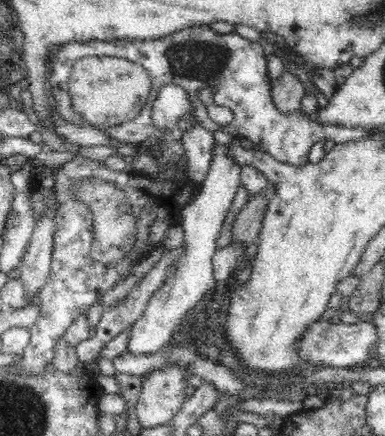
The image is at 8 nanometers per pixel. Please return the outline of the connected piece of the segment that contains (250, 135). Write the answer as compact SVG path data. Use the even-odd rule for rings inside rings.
M208 25L184 28L178 32L154 40L114 39L109 41L99 41L92 39L86 40L85 42L68 42L68 44L59 44L59 46L53 48L48 56L48 61L51 65L48 78L51 85L50 93L52 101L56 104L57 114L60 114L60 117L70 125L78 125L81 127L91 126L91 124L83 120L80 113L74 111L74 107L72 107L72 103L70 103L69 95L69 78L73 64L87 56L120 57L131 60L135 63L140 63L140 65L148 71L153 87L150 91L145 108L136 118L122 122L122 124L113 127L108 127L105 132L116 143L134 144L135 146L144 147L147 143L153 140L159 142L159 144L161 144L160 164L174 162L174 160L178 160L178 158L184 154L185 148L182 142L182 134L184 134L186 130L194 128L194 126L201 126L202 128L211 130L215 134L217 131L222 130L228 132L228 134L232 134L234 137L244 137L248 144L247 148L255 147L258 150L267 152L270 156L273 156L276 160L279 160L284 164L292 164L296 166L309 162L308 153L310 152L310 148L312 148L316 142L320 142L320 140L328 140L328 138L330 138L330 140L333 140L336 145L346 144L346 142L356 142L356 140L362 140L362 138L368 136L368 129L365 129L364 127L344 127L338 126L337 124L322 124L318 120L317 112L308 115L302 113L301 110L290 112L290 114L284 114L283 112L278 111L276 105L274 105L274 102L272 101L272 80L268 78L268 75L270 74L267 69L267 57L264 55L264 51L262 51L262 43L260 41L248 40L238 32L219 34ZM170 83L176 84L186 90L186 93L190 96L193 110L190 111L190 114L188 114L186 118L182 118L182 120L178 122L178 126L176 126L174 130L170 130L170 132L167 130L166 132L162 132L152 124L152 104L154 104L154 100L158 98L158 89L161 86ZM208 86L213 90L214 105L229 108L233 112L233 119L229 124L220 125L208 117L207 108L200 101L200 90L204 90L204 88L208 88Z

